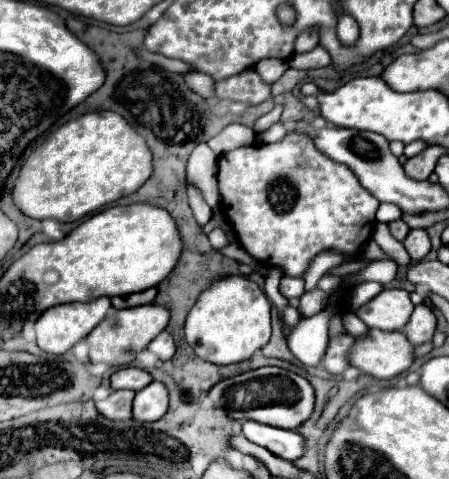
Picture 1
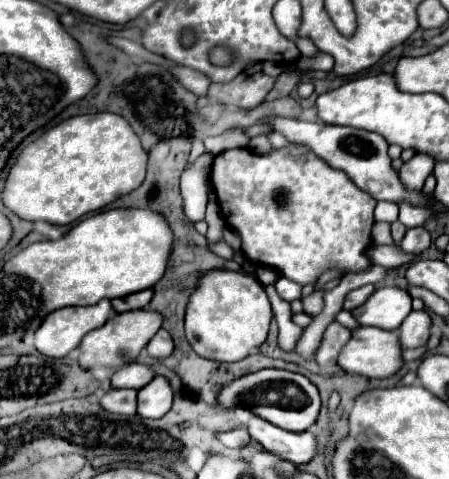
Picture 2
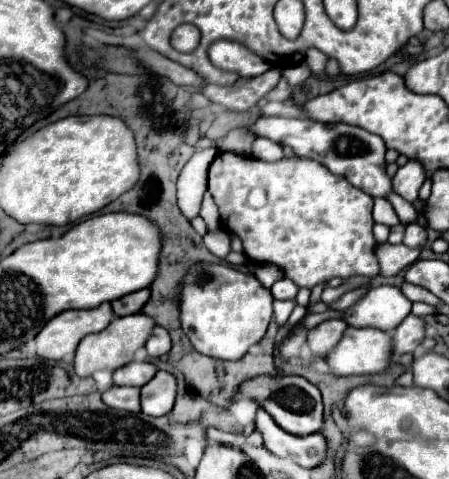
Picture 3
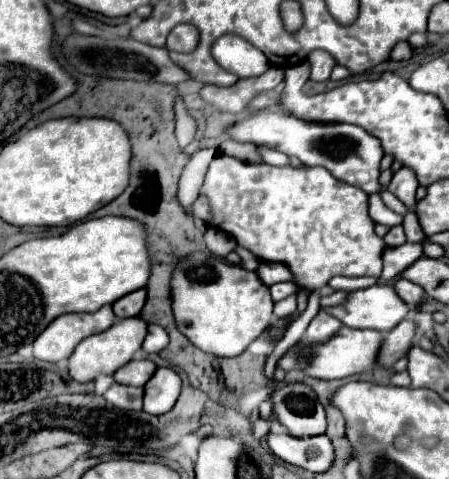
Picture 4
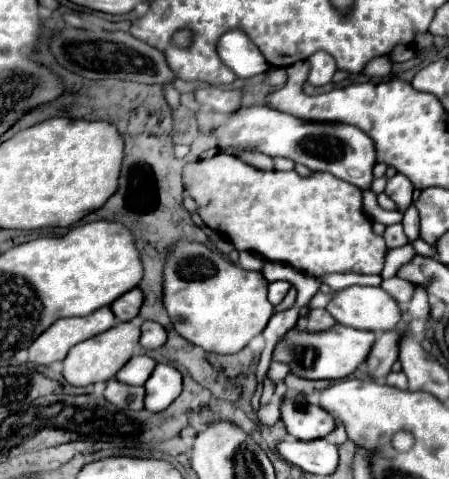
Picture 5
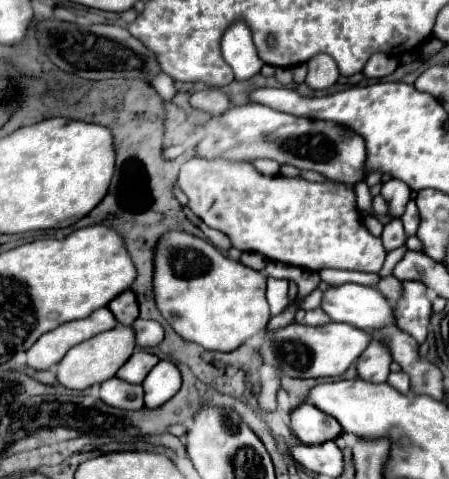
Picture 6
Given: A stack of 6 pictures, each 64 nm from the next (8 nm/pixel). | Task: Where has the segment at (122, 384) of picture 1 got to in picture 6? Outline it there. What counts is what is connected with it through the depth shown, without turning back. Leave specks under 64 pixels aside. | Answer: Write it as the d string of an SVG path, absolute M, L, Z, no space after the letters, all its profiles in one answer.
M134 352L130 356L130 360L116 372L116 376L124 382L132 382L132 384L142 384L144 378L148 376L148 372L154 368L154 364L158 362L158 358L154 354L148 352Z

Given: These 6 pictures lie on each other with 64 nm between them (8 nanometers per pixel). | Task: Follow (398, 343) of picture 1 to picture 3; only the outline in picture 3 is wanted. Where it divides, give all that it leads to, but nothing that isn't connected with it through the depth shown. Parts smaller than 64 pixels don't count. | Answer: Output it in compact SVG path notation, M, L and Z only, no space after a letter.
M350 326L326 362L334 376L380 374L392 364L392 336L378 328Z

